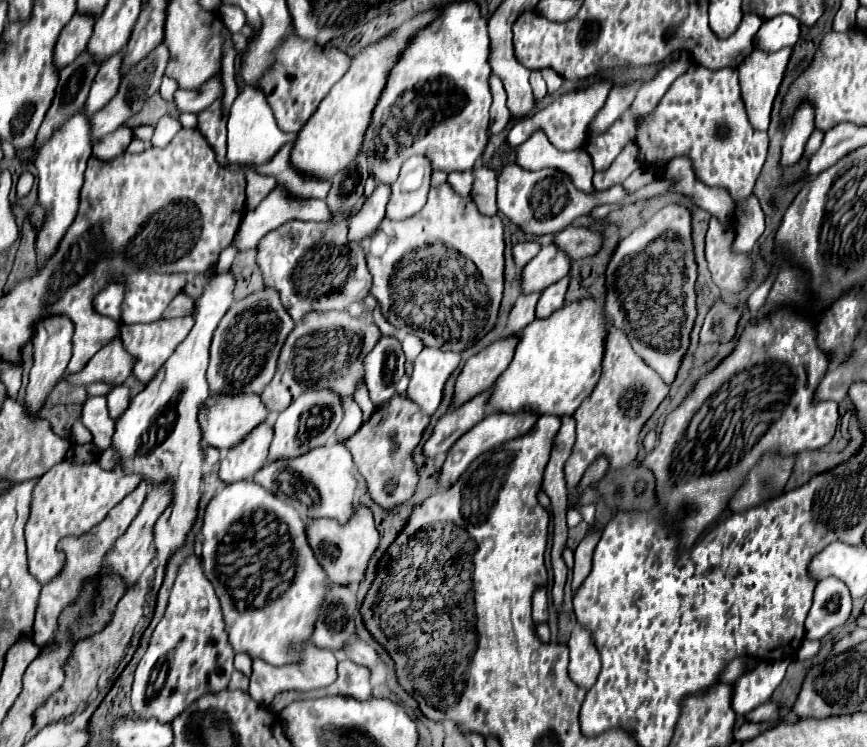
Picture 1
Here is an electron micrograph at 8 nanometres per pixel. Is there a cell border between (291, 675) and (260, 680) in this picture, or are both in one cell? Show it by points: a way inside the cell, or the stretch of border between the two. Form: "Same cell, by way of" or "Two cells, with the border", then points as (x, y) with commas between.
Same cell, by way of (278, 680)

